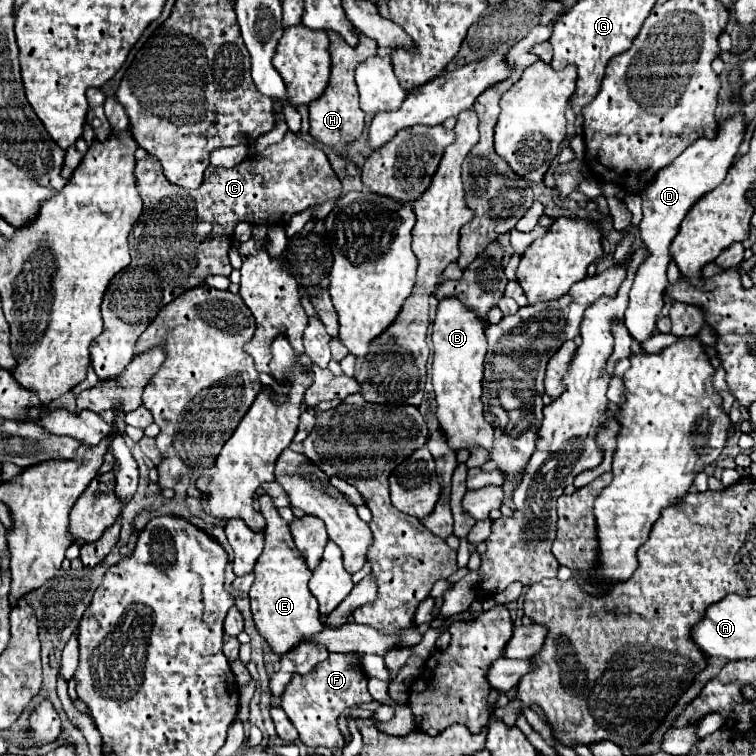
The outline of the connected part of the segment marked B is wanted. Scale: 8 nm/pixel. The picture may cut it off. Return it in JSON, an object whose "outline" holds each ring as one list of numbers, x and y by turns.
{"outline":[[446,298,438,304,434,328,434,362,432,362,432,384,436,392,436,416,440,430,446,436,446,442,454,454,460,450,472,452,482,446,490,450,494,442,494,430,484,418,482,410,482,374,484,374,484,356,486,356,486,336,482,320,462,306,456,298]]}

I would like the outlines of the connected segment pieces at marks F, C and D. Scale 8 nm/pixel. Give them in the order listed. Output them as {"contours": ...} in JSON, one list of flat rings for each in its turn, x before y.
{"contours":[[[330,654,328,660,314,666,310,674,294,676,286,686,286,692,280,698,282,710,288,714,290,722,300,734,300,740,308,748,326,746,326,748,342,748,346,746,346,738,338,728,340,714,350,708,350,704,372,702,368,692,368,676,358,668,360,658,356,654]],[[290,130,278,144,270,144,260,154,250,154,234,168,214,166,214,176,210,176,212,182,204,182,198,190,186,190,170,184,162,174,158,158,152,154,136,162,134,174,144,208,140,220,128,236,128,242,150,242,150,246,146,246,150,250,136,250,136,254,150,252,150,260,136,258,130,262,132,266,128,270,118,272,110,280,104,294,104,330,90,346,92,368,100,380,118,378,122,370,126,370,132,362,136,340,152,324,162,306,182,292,202,286,208,276,230,276,232,266,228,250,232,248,234,228,238,222,286,226,292,214,336,200,342,192,342,184,326,154]],[[740,110,736,116,724,122,718,128,718,136,714,140,700,138,692,146,688,146,670,166,658,170,654,182,640,194,644,208,644,218,640,222,640,238,644,248,648,250,648,258,636,270,636,278,630,290,630,304,624,314,624,324,638,342,646,342,652,336,656,328,656,318,664,308,664,292,668,288,666,268,670,264,670,242,678,234,680,222,694,208,694,204,726,178,726,172,732,166,732,160,744,138,746,126,742,124,742,116,744,112]]]}

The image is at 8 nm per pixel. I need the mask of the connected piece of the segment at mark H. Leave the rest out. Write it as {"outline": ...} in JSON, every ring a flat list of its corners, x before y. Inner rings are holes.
{"outline":[[328,34,330,36,330,54,332,54,332,76,330,76,330,86,326,92,314,100,308,110,310,110,310,136,326,146,330,146,340,158,348,156,348,146,358,140,364,132,364,112,358,106,358,88,354,82,354,70,360,62,376,54,376,42,372,38,362,36,360,44,356,48,346,46,338,38,338,34]]}

